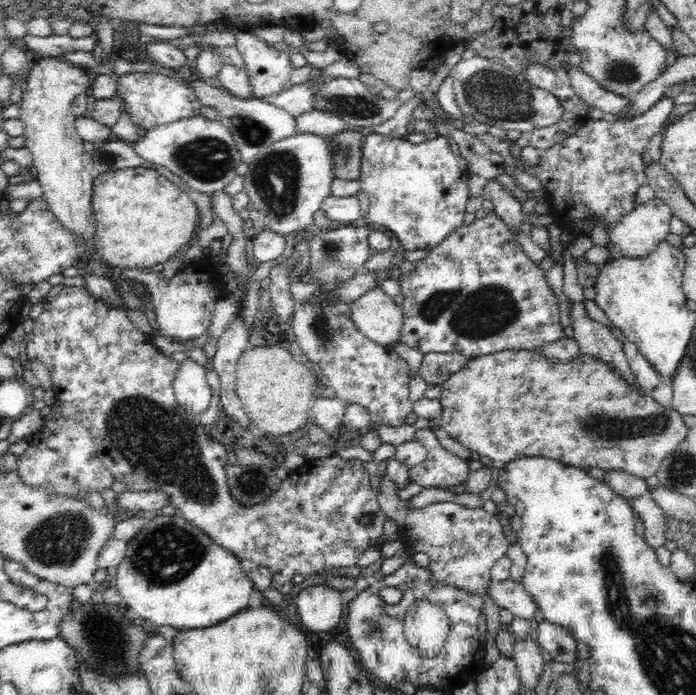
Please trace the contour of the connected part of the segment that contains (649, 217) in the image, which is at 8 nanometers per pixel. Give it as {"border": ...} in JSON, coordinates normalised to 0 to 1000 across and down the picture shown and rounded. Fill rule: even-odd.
{"border":[[[943,285],[918,295],[888,322],[872,328],[876,353],[899,371],[924,371],[963,337],[966,312],[966,299]]]}

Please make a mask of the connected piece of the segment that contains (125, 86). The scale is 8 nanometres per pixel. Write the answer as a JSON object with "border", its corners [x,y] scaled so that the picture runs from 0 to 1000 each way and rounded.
{"border":[[[187,104],[171,109],[167,135],[174,141],[174,158],[182,161],[190,174],[210,188],[259,171],[276,170],[286,164],[289,154],[282,134],[267,119],[224,104]]]}

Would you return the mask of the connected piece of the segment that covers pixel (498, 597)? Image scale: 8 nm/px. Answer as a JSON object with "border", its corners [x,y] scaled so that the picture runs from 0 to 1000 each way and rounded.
{"border":[[[705,832],[700,855],[705,858],[707,865],[716,873],[731,878],[740,889],[759,894],[769,892],[773,872],[763,855],[756,852],[750,836],[737,836],[734,832],[714,836]]]}

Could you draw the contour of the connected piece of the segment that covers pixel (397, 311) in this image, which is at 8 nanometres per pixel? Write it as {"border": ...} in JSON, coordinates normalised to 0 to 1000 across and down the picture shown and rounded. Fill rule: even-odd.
{"border":[[[546,413],[529,417],[503,436],[503,442],[506,462],[523,483],[549,498],[562,498],[576,491],[580,469],[578,439],[572,439]]]}

